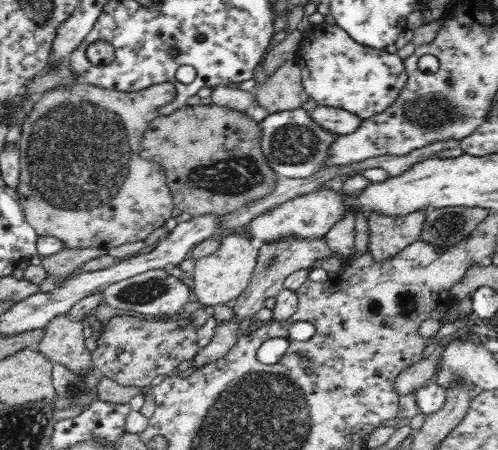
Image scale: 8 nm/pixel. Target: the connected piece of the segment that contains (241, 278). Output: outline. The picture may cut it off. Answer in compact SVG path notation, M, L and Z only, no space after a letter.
M230 234L220 238L216 252L195 259L193 277L189 281L193 299L206 307L233 303L246 290L252 278L258 252L252 246L252 239L246 235Z

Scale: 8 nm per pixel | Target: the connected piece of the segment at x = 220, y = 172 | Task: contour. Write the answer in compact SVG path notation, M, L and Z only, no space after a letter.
M214 103L208 106L186 105L170 116L160 116L152 124L148 124L140 144L139 155L164 166L175 208L188 212L193 218L204 214L223 216L253 200L272 194L276 188L279 176L268 165L260 148L260 138L262 138L260 123L244 111Z

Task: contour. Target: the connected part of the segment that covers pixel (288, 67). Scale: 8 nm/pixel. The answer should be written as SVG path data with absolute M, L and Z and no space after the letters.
M294 60L282 63L264 84L253 89L259 106L270 113L300 108L309 96L302 85L301 68Z

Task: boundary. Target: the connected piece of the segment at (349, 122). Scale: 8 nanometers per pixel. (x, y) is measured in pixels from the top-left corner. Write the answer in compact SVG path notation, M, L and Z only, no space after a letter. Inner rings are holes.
M317 106L314 110L309 111L309 115L322 129L337 135L352 134L362 124L362 119L358 115L329 106Z

